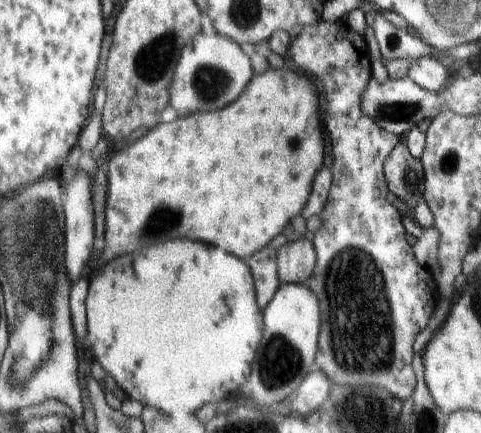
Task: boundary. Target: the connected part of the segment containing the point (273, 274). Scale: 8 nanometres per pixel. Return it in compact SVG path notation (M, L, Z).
M267 245L259 252L252 254L246 262L252 272L258 306L263 310L270 303L272 296L281 284L278 280L278 268L276 268L276 250Z

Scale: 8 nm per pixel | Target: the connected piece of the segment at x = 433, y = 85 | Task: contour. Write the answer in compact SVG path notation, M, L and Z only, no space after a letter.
M420 56L418 60L410 60L407 77L421 88L431 92L440 92L448 86L448 80L453 76L444 64L431 57Z

